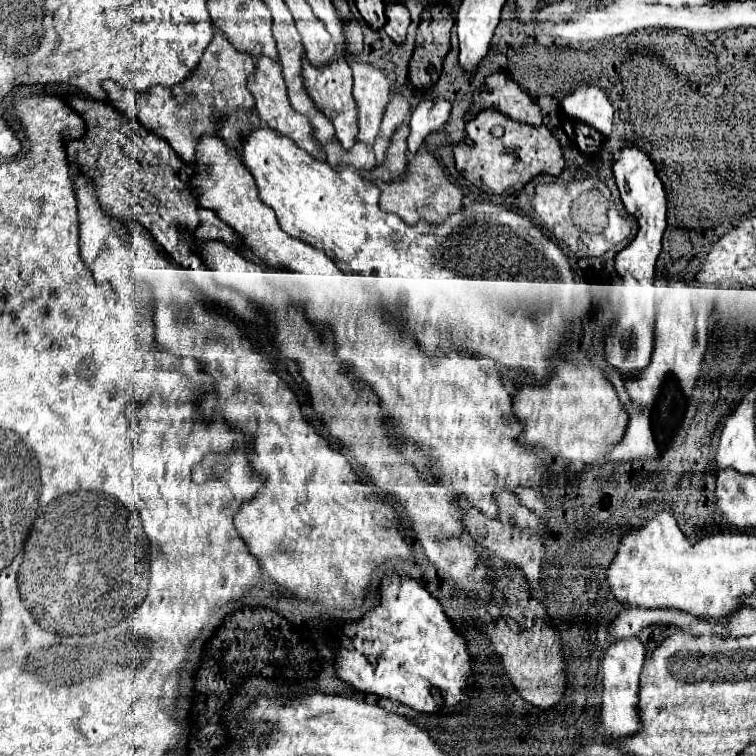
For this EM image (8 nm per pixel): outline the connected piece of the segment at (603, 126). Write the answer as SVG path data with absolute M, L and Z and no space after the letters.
M583 86L583 88L577 88L571 96L565 96L563 98L563 110L569 118L579 120L579 122L583 122L595 130L609 130L603 136L609 136L613 130L613 106L609 104L605 90L601 90L597 86Z

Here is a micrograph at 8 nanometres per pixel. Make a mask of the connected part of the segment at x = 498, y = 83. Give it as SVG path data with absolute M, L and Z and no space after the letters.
M491 74L487 78L481 92L475 96L469 118L485 108L497 110L515 122L525 122L537 128L541 126L539 106L513 80L505 78L503 74Z

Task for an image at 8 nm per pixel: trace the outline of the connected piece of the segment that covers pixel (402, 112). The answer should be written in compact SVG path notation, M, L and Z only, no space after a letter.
M391 94L385 116L383 116L383 122L381 122L381 130L379 130L379 134L375 138L375 144L373 144L373 150L375 150L375 156L377 156L377 166L381 166L381 162L385 160L385 152L391 144L391 138L393 138L395 130L401 124L405 124L409 120L409 116L411 116L409 102L401 94Z

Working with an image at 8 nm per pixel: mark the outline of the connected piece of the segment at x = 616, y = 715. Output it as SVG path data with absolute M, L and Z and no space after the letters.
M631 636L613 642L603 656L603 710L599 726L599 734L603 736L603 740L635 734L641 726L637 716L637 690L639 690L639 674L643 668L645 652L647 650L643 642Z

